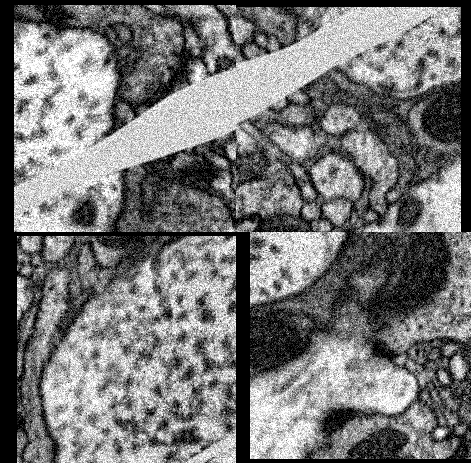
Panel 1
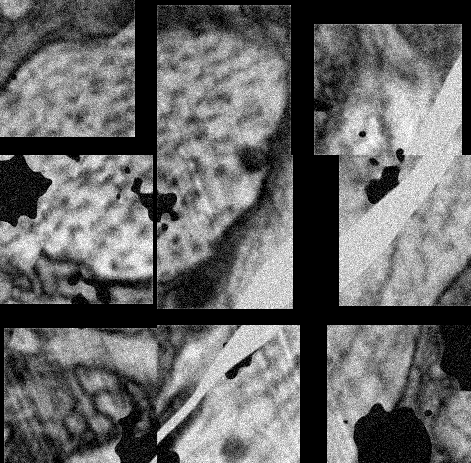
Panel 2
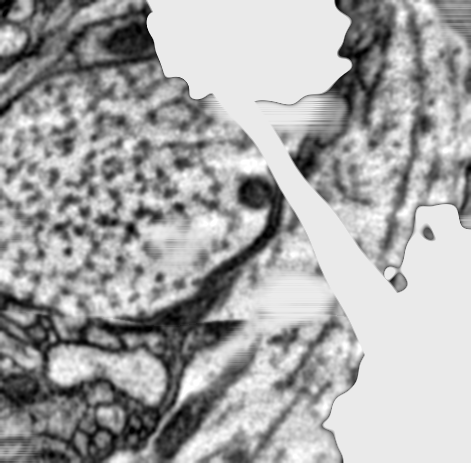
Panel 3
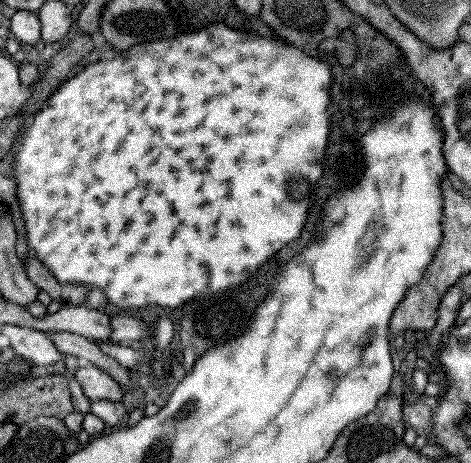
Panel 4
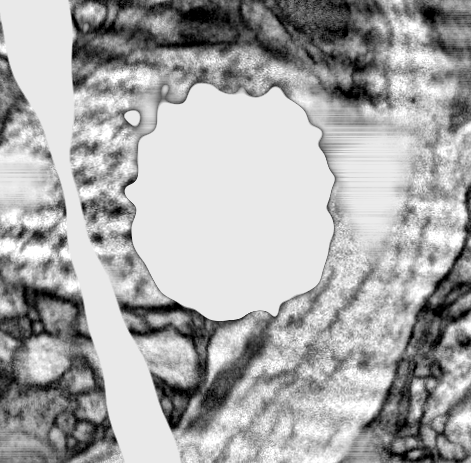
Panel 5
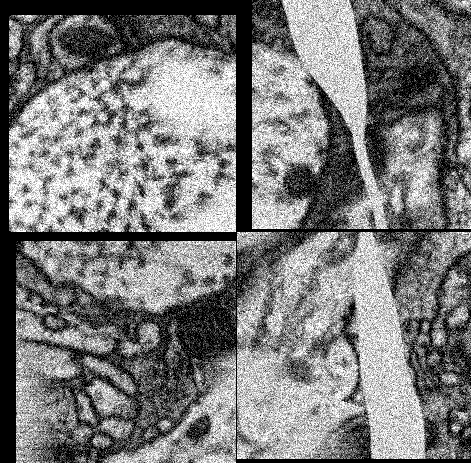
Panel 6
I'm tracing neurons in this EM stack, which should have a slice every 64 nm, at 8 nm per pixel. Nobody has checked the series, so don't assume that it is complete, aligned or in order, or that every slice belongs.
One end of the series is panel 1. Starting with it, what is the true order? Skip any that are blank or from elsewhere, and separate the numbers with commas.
1, 6, 4, 2, 3, 5

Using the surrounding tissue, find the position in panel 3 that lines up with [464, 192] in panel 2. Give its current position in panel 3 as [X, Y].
[439, 181]

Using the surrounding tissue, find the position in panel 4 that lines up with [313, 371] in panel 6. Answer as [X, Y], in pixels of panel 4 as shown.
[347, 375]

